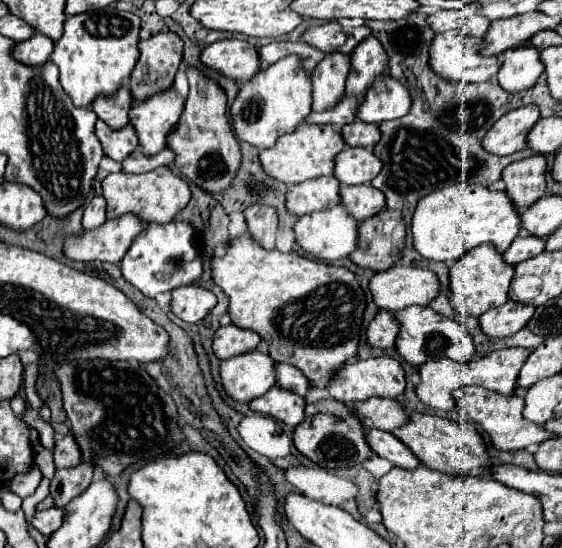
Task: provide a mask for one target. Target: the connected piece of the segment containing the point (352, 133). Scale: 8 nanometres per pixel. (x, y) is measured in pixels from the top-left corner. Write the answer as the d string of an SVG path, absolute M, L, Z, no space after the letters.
M354 121L342 127L342 139L348 147L374 147L380 139L380 129L372 123Z

